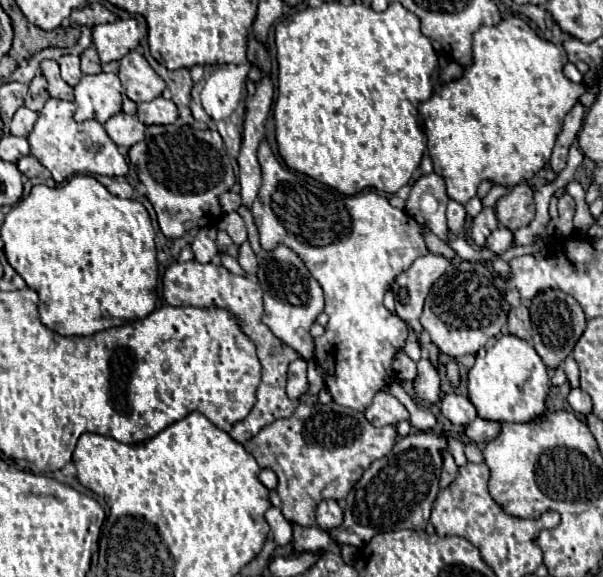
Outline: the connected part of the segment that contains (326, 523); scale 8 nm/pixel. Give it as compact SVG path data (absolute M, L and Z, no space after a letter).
M334 499L322 501L316 509L316 521L322 531L332 531L342 525L342 509Z

